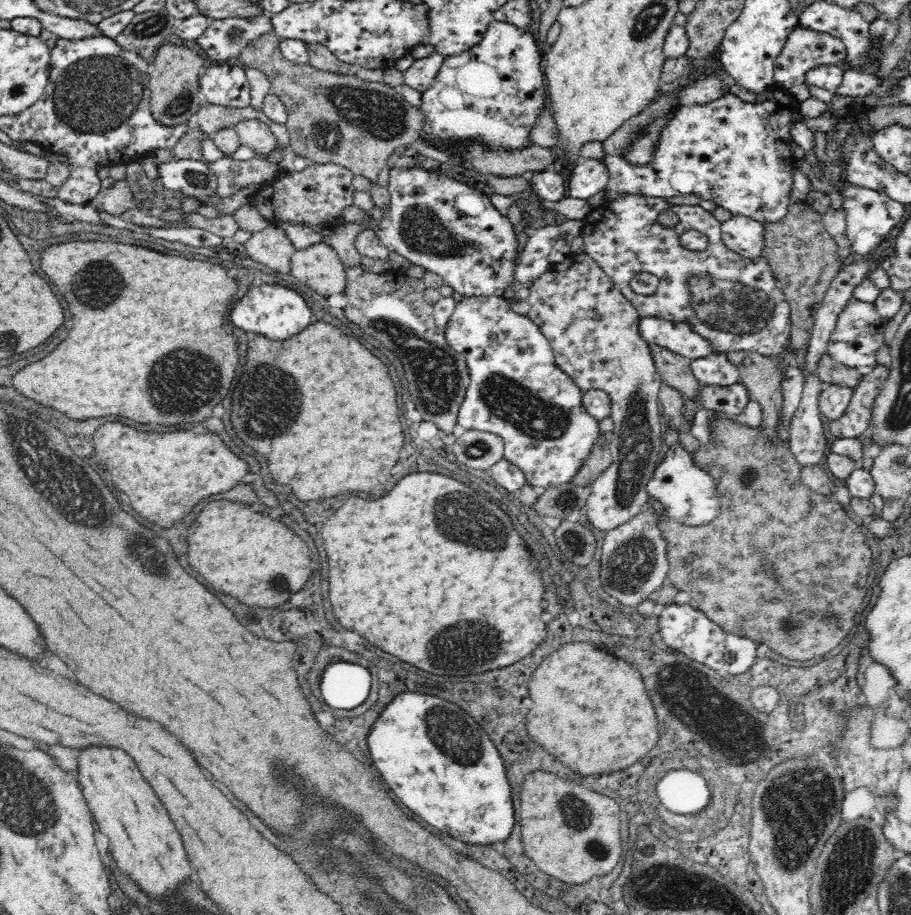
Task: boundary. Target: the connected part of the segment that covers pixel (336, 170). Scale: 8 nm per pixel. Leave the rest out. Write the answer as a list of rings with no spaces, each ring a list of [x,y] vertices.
[[[314,163],[300,172],[280,172],[257,189],[249,204],[270,223],[305,225],[318,231],[320,228],[334,229],[344,222],[344,208],[354,205],[354,176],[349,168],[336,163]]]

